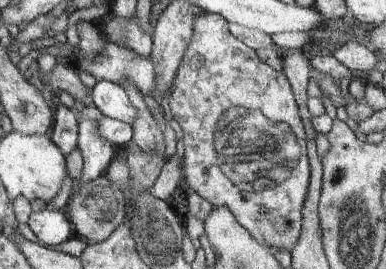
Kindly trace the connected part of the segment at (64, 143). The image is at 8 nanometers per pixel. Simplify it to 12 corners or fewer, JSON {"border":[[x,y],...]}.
{"border":[[60,104],[54,115],[53,141],[68,155],[78,143],[74,109]]}

